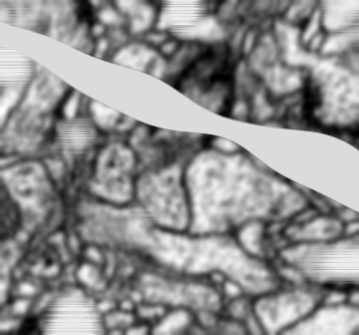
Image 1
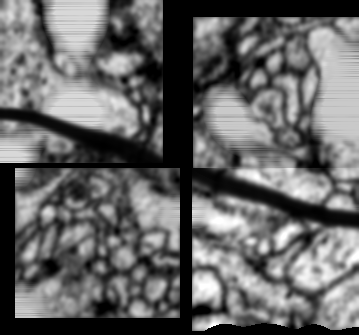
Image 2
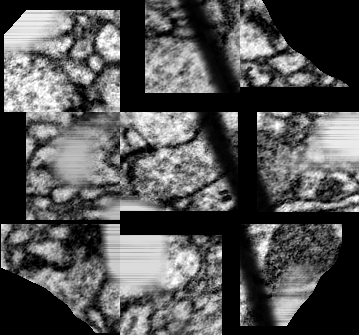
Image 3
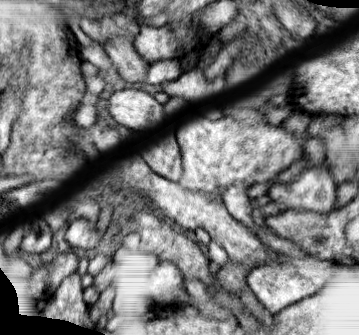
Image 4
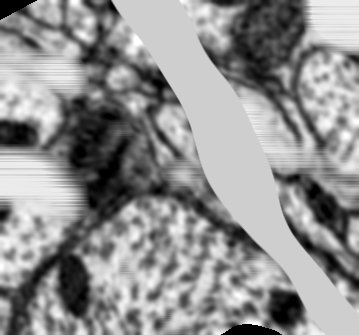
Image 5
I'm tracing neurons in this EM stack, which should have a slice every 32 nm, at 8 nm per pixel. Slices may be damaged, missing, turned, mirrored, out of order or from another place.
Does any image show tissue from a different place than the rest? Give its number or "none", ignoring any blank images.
5

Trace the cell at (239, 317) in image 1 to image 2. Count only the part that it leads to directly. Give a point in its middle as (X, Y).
(276, 267)

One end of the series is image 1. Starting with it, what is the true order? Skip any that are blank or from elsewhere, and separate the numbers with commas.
1, 4, 3, 2

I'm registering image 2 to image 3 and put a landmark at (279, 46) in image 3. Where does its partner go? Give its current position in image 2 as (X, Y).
(173, 293)

